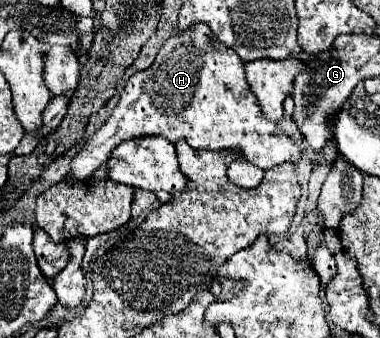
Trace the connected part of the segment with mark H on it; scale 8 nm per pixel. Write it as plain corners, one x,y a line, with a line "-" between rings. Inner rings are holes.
196,23
196,27
188,27
188,31
170,37
158,51
154,63
126,81
118,105
106,123
74,155
70,171
62,181
88,179
108,161
118,143
146,135
164,135
172,143
186,139
194,149
238,149
246,161
260,169
272,169
284,161
300,161
298,145
276,123
264,119
256,95
252,95
248,87
244,61
236,51
222,45
204,23

